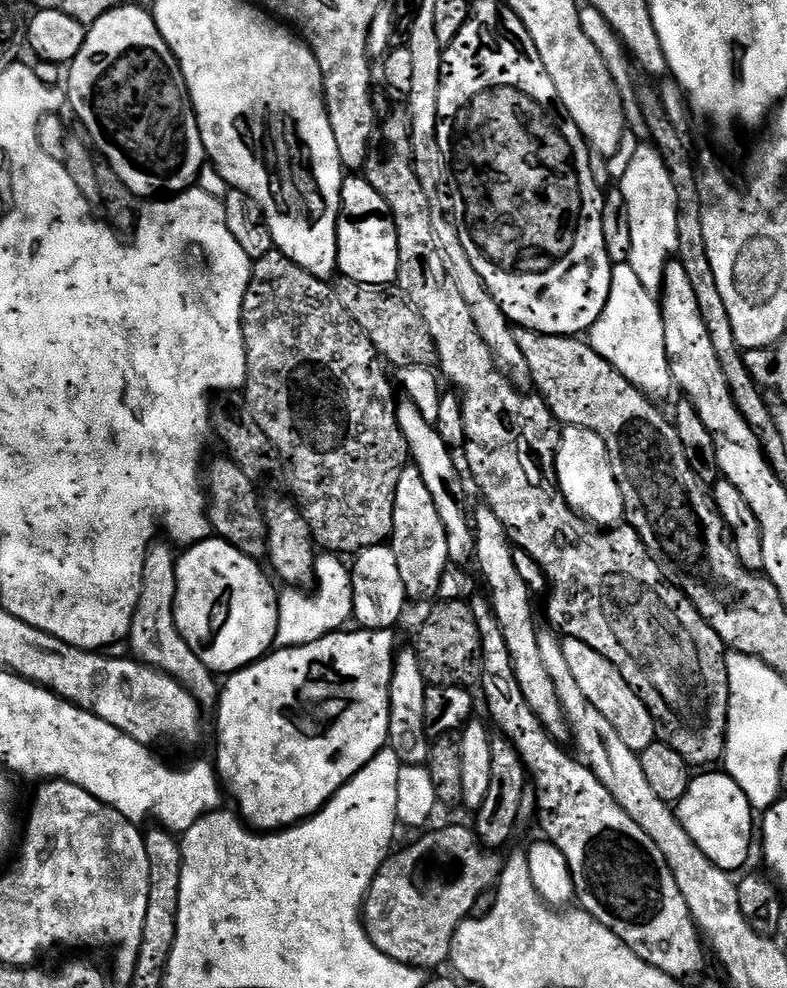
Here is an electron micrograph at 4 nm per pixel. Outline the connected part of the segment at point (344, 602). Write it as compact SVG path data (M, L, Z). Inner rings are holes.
M320 554L316 557L316 571L314 573L314 589L316 588L316 593L313 596L307 596L309 593L307 591L298 588L285 587L283 591L279 593L278 596L278 607L280 613L278 614L278 630L276 631L276 648L297 648L303 644L309 644L310 642L318 642L322 637L329 636L332 632L341 631L345 627L344 624L347 620L351 621L353 619L352 607L354 606L354 590L352 589L352 573L350 571L349 565L347 563L343 564L341 557L336 554Z

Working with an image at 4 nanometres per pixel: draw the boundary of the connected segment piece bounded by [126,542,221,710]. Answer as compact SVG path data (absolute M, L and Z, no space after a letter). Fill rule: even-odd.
M153 543L148 550L144 563L142 594L138 598L134 622L128 632L126 644L127 647L132 647L131 655L141 664L156 668L159 672L165 672L170 678L177 680L196 699L201 709L212 710L217 707L220 699L221 685L217 677L204 665L202 658L198 658L198 654L194 654L194 650L186 646L178 630L174 618L174 602L178 594L178 578L176 577L178 556L171 543L160 543Z

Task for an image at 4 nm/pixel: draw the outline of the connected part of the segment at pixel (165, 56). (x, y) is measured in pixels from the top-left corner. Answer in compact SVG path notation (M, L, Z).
M124 2L119 8L102 14L102 18L87 29L85 44L66 70L71 115L85 124L91 147L104 155L101 157L133 194L138 198L179 194L187 192L199 181L206 157L186 78L170 46L161 38L156 19L147 7L139 8L136 4Z

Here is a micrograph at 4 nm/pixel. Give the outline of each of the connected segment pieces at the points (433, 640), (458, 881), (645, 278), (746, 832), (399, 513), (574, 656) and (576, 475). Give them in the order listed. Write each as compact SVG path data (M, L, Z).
M467 599L440 600L424 620L414 647L422 678L434 688L467 688L479 685L484 659L482 638L478 634L471 603Z
M452 824L441 832L427 832L409 848L389 855L373 878L362 909L364 929L370 942L395 964L409 964L411 968L421 970L449 963L452 939L458 926L471 917L474 902L478 902L484 892L491 892L499 885L502 869L501 857L499 859L495 851L485 848L471 827Z
M640 146L630 166L619 177L618 190L630 218L630 258L628 265L638 274L645 290L659 297L664 287L664 271L678 250L678 194L670 182L670 170L655 146Z
M704 770L693 775L688 781L686 794L682 794L680 803L674 811L682 822L682 830L690 834L694 846L714 862L724 872L736 874L736 871L748 860L752 852L752 816L754 810L742 794L742 786L734 782L723 770Z
M414 466L404 468L402 478L398 478L390 547L398 561L402 586L406 586L409 601L435 601L440 595L442 578L450 568L450 546L446 542L446 526L442 526L438 506L434 506L434 494L430 494L426 482L422 482L422 474Z
M565 639L562 643L562 654L566 654L566 663L569 664L578 687L582 689L582 694L586 694L586 698L594 702L594 710L598 710L598 714L602 714L602 718L606 718L606 722L610 722L610 726L618 730L618 738L622 738L622 742L626 742L632 752L645 752L650 745L657 743L656 723L646 702L642 702L630 682L622 678L622 674L609 660L602 658L598 650L590 650L586 642L577 640Z
M565 427L561 431L560 445L556 448L556 485L572 511L597 529L607 530L624 520L622 490L618 490L606 442L598 434L585 428Z

